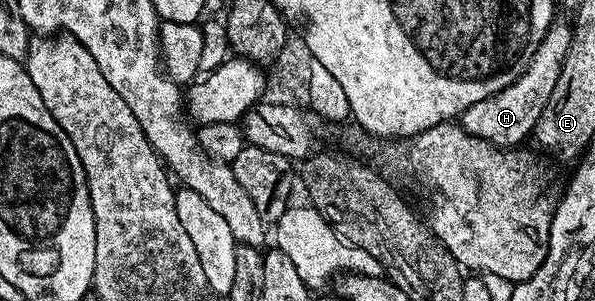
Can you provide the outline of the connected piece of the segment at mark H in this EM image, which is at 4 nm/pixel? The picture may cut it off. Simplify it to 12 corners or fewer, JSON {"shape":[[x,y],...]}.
{"shape":[[555,20],[508,88],[472,104],[460,124],[518,148],[560,80],[574,43]]}

